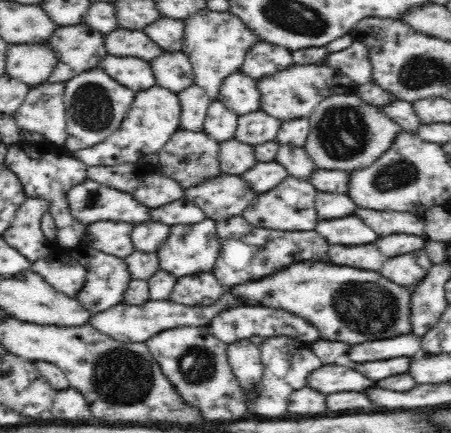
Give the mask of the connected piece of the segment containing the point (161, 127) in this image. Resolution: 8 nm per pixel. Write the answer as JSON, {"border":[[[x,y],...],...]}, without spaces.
{"border":[[[156,85],[136,92],[120,128],[105,141],[94,147],[68,152],[68,154],[90,167],[141,164],[146,154],[156,154],[170,140],[171,135],[180,129],[180,119],[181,109],[177,93]]]}

